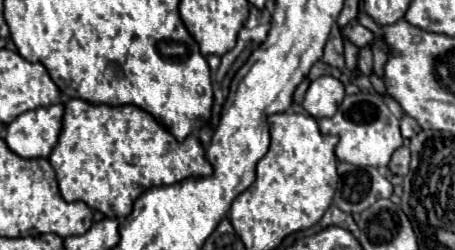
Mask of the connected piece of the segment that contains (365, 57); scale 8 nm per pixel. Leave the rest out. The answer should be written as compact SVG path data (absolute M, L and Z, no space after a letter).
M370 46L360 48L358 68L366 76L373 72L373 54Z

